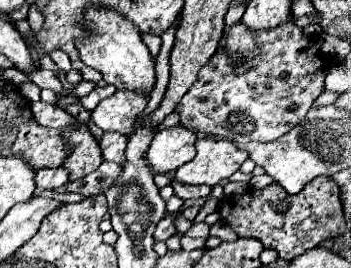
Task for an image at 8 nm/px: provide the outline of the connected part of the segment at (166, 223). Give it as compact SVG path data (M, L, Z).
M169 216L169 218L163 218L159 224L157 224L157 228L155 228L155 242L161 242L161 240L167 240L169 236L173 236L177 230L175 230L175 226L173 226L173 216Z

